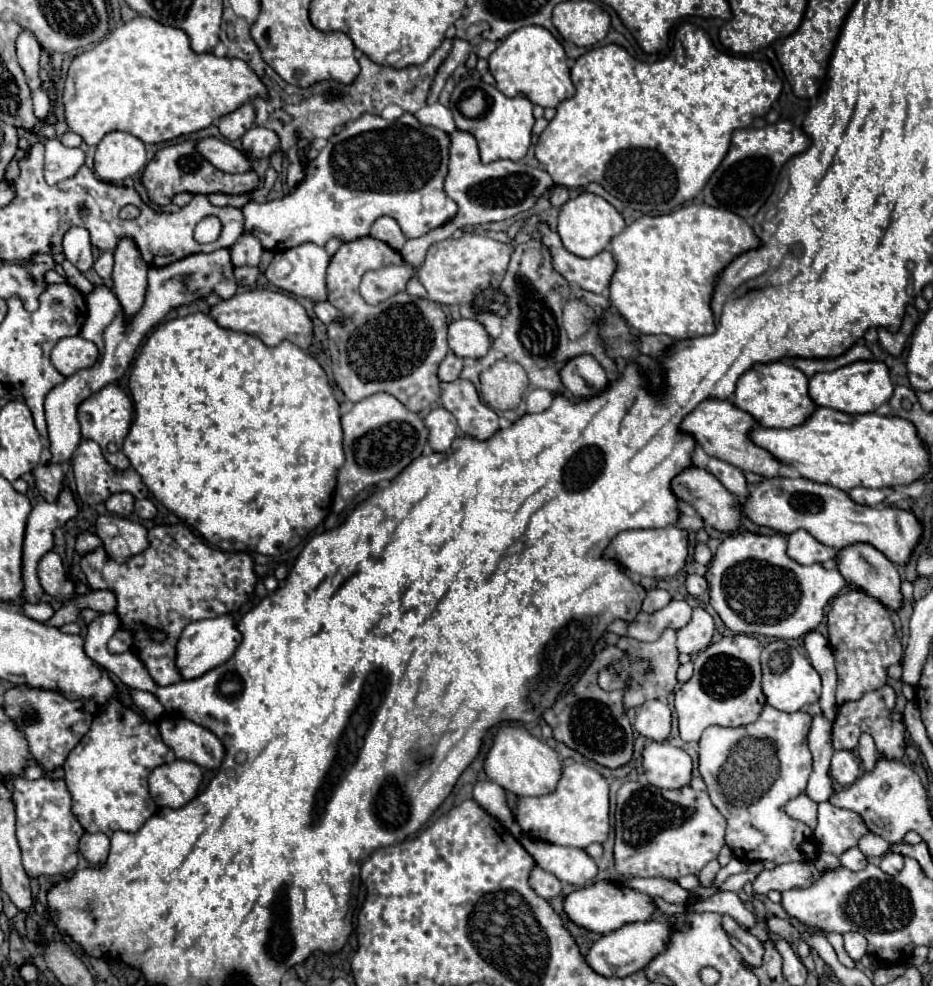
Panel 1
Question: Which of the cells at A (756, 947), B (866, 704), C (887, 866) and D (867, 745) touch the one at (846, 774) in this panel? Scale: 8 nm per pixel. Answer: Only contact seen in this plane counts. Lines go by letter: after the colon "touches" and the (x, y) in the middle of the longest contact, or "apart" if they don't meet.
A: apart
B: touches (845, 749)
C: apart
D: touches (858, 756)

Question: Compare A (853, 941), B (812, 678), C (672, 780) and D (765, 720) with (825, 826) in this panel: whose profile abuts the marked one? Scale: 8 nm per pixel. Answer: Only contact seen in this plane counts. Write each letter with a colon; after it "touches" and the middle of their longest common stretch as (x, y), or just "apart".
A: apart
B: apart
C: apart
D: touches (814, 841)

